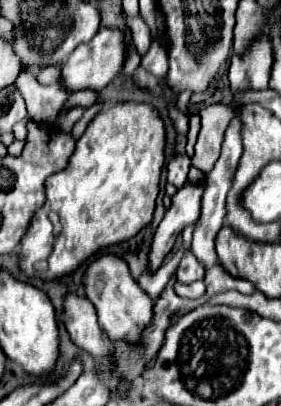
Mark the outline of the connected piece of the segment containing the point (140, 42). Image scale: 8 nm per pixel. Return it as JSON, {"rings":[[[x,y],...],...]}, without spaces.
{"rings":[[[138,16],[138,18],[128,18],[128,26],[132,30],[132,38],[134,38],[134,46],[136,46],[138,54],[144,56],[148,46],[150,46],[150,28],[148,28],[148,24]]]}

